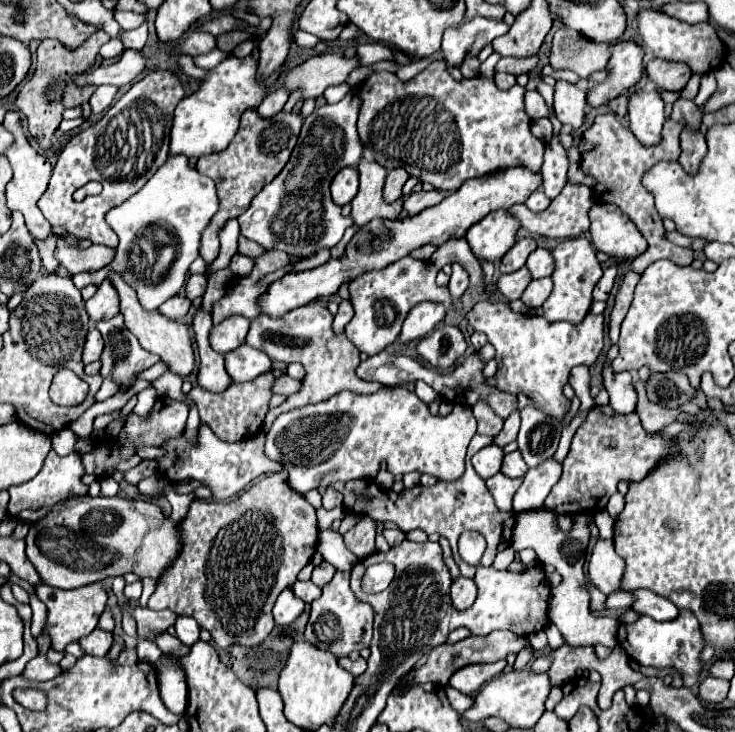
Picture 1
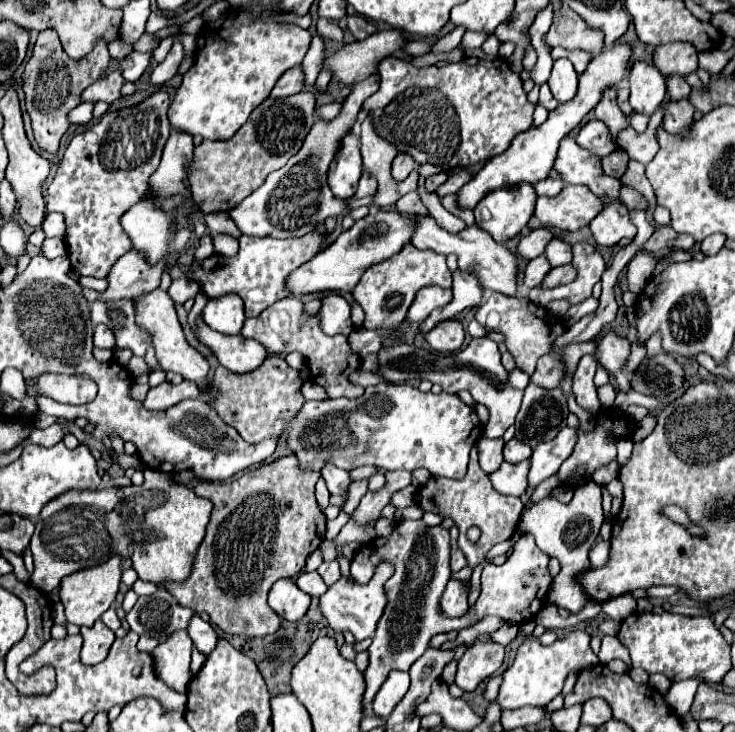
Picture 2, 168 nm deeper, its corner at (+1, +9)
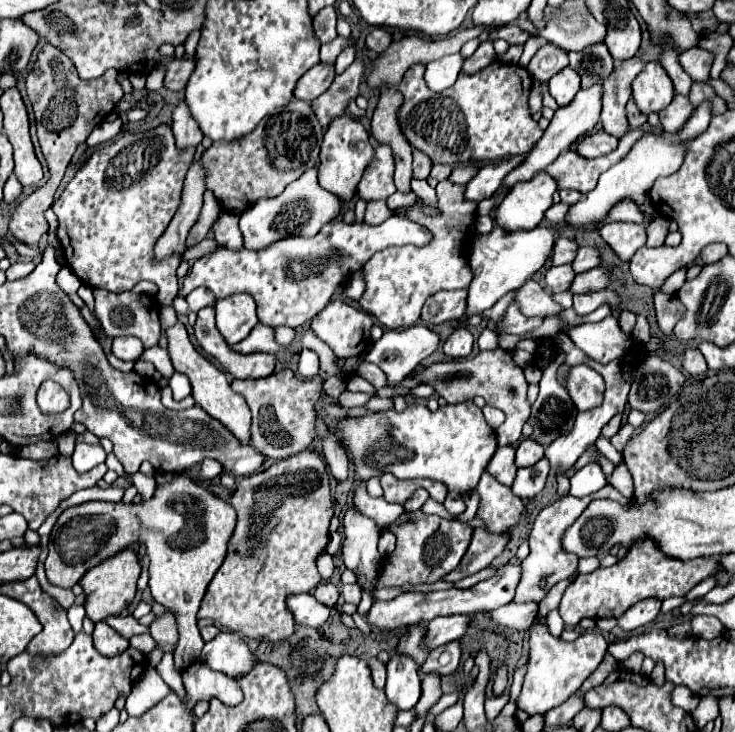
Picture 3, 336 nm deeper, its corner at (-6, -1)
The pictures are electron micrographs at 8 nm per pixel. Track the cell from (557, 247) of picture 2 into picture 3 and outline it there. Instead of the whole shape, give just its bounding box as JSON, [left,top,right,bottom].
[572,246,600,272]

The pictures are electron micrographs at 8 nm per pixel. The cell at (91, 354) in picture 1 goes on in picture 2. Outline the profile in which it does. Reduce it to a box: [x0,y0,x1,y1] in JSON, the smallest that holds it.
[93,324,115,348]

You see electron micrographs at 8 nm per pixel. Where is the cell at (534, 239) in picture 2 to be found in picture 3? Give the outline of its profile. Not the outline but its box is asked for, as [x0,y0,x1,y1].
[550,238,578,266]

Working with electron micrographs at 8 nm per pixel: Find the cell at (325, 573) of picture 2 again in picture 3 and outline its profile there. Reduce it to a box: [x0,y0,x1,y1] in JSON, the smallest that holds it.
[340,584,360,604]

